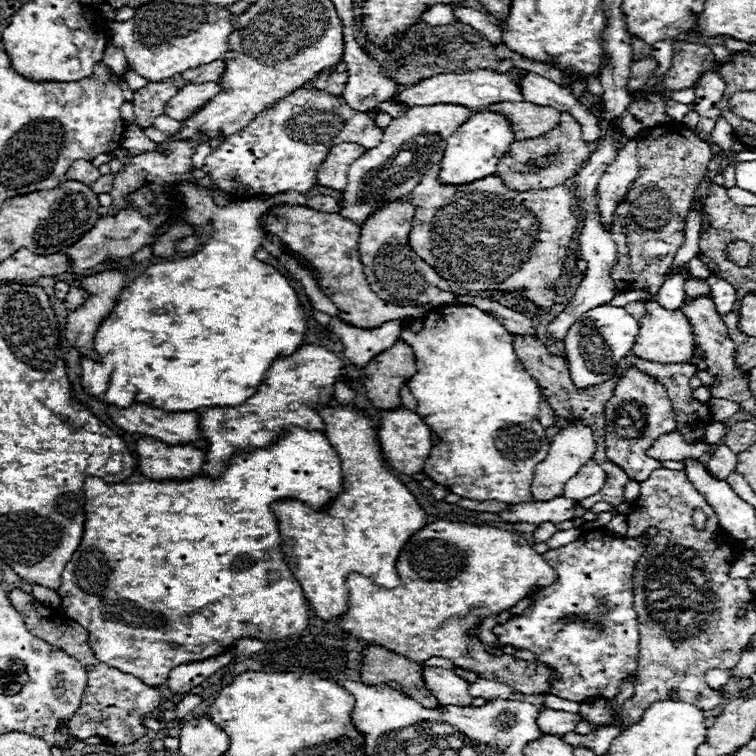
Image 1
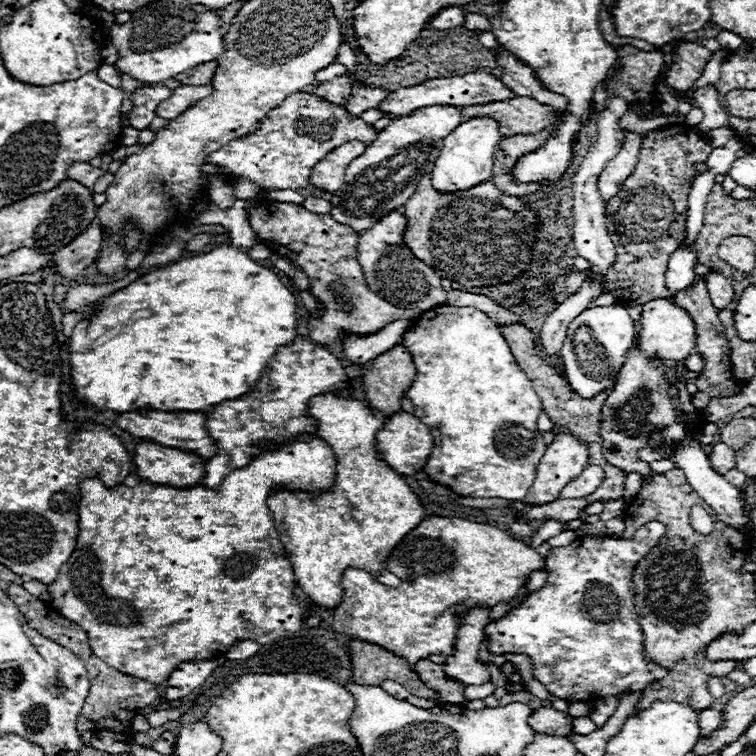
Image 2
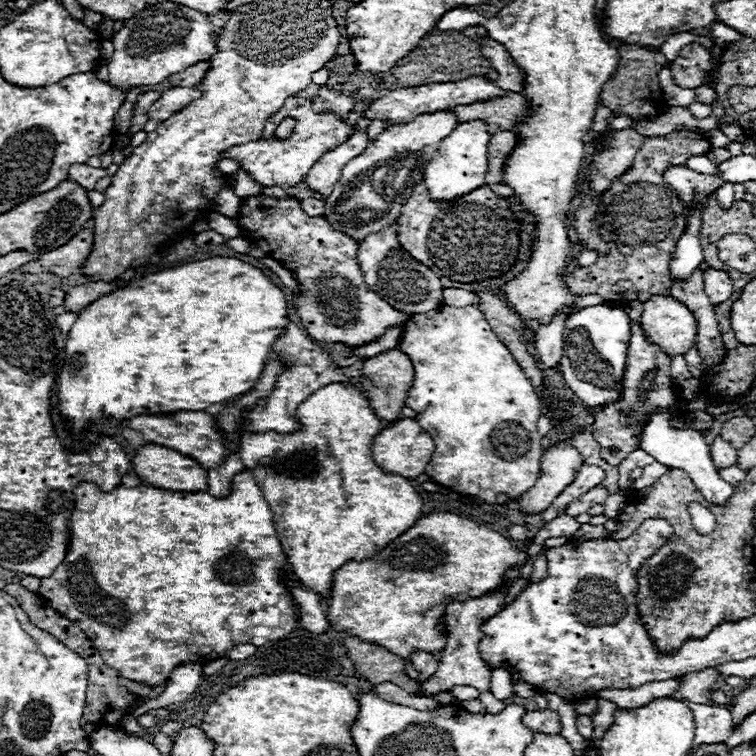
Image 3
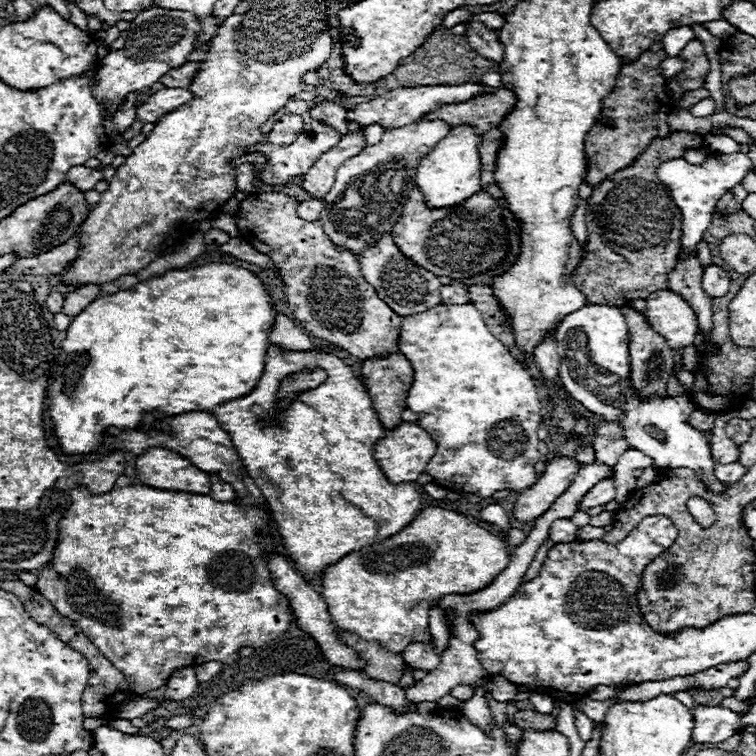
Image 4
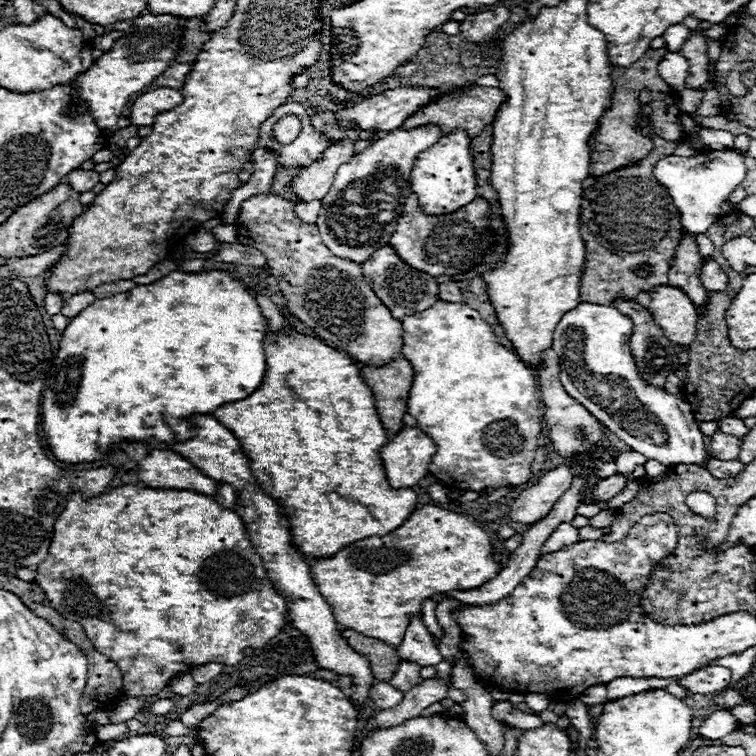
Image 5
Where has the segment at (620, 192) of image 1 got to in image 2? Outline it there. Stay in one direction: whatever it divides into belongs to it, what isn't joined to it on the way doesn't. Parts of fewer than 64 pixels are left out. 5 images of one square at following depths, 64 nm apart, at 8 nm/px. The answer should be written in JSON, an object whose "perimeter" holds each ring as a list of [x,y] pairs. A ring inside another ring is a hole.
{"perimeter":[[[626,132],[620,152],[606,164],[604,172],[598,176],[598,192],[606,202],[620,192],[624,180],[634,172],[638,150],[640,150],[640,140],[642,140],[640,136]]]}

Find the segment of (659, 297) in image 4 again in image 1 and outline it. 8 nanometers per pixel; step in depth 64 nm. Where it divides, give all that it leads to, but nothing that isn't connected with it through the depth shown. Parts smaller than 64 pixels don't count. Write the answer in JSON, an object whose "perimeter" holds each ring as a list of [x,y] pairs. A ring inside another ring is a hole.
{"perimeter":[[[646,302],[646,314],[638,322],[640,322],[640,332],[632,348],[634,356],[648,362],[660,362],[660,364],[688,362],[694,356],[694,332],[688,318],[682,312],[678,310],[668,312],[656,302]]]}

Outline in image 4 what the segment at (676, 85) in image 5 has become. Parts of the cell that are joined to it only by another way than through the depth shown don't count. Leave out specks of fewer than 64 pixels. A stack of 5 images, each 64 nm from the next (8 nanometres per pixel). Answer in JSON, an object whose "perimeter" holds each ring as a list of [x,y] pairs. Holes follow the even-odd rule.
{"perimeter":[[[666,58],[666,60],[660,64],[660,72],[662,72],[666,78],[676,78],[676,74],[682,72],[682,60],[678,60],[678,58]]]}

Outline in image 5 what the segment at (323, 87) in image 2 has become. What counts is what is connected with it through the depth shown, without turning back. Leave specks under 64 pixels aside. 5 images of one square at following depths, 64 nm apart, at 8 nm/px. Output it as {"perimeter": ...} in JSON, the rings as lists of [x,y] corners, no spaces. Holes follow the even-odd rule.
{"perimeter":[[[318,112],[318,114],[312,114],[310,118],[312,118],[312,126],[314,126],[318,132],[324,132],[332,142],[342,140],[342,138],[360,140],[360,138],[358,138],[358,132],[354,132],[354,130],[350,130],[350,128],[340,128],[340,126],[338,126],[334,112]]]}

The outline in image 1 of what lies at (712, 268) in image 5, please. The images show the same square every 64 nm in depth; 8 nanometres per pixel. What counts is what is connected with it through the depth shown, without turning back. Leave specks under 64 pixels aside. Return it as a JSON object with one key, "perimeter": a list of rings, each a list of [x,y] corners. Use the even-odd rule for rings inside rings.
{"perimeter":[[[708,276],[706,280],[712,288],[712,302],[714,302],[718,314],[720,316],[730,314],[734,308],[734,302],[736,302],[736,290],[726,280],[722,280],[718,276]]]}

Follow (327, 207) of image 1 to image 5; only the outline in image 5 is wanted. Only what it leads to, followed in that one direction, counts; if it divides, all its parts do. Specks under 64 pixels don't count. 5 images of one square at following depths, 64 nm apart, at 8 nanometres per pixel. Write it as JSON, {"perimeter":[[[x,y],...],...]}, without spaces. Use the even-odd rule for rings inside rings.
{"perimeter":[[[312,200],[312,202],[298,202],[296,204],[296,216],[304,222],[316,222],[318,220],[318,212],[322,208],[320,200]]]}

